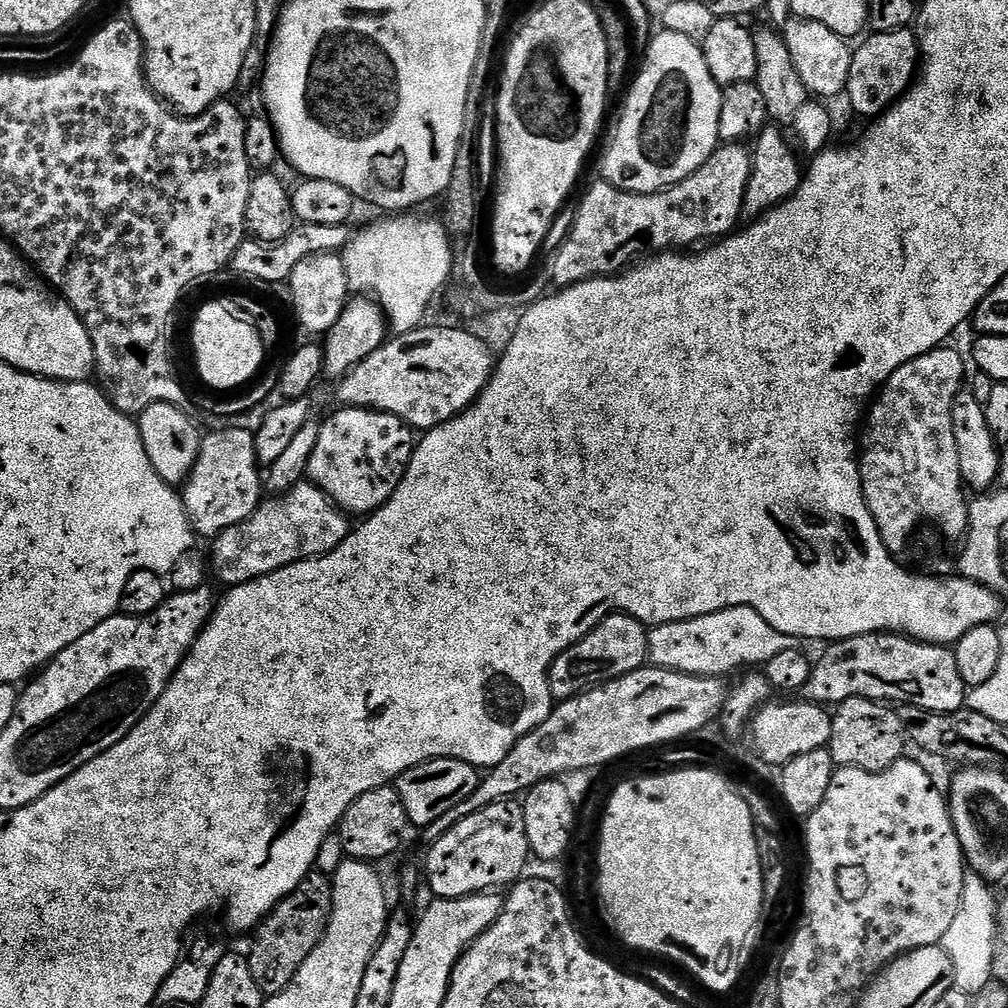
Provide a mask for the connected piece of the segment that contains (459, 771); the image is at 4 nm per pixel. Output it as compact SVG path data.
M443 756L437 760L427 760L406 770L396 777L394 787L396 793L402 798L402 806L408 815L409 825L421 829L430 822L442 818L442 814L454 810L454 806L466 802L466 798L470 798L470 794L478 790L481 779L481 773L473 764Z

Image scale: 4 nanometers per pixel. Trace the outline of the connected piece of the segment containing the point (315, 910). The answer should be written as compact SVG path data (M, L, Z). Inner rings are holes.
M313 870L289 896L282 898L282 902L274 906L269 916L265 916L256 925L251 937L252 949L247 949L246 955L250 974L254 974L254 982L258 982L265 997L277 996L282 990L286 990L286 986L290 986L290 978L298 974L298 966L302 966L302 962L310 958L310 950L314 950L314 946L318 946L318 942L326 934L330 917L331 879Z

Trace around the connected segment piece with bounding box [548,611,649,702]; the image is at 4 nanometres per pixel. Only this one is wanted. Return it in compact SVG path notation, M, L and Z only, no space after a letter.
M615 611L605 620L599 620L594 630L590 630L590 634L586 634L581 640L562 650L558 658L554 658L548 671L553 701L581 696L591 688L614 682L614 678L622 678L645 667L649 663L648 636L649 629L646 625L629 616L627 612Z

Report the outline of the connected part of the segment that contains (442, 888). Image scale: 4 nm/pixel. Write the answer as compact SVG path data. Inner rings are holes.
M500 800L496 804L486 806L462 818L462 822L450 826L450 830L446 830L446 834L442 834L438 842L427 845L426 852L428 857L424 860L422 872L435 899L461 900L467 896L476 896L479 892L491 892L504 887L507 889L525 875L524 867L527 866L528 860L530 861L524 809L512 800Z

